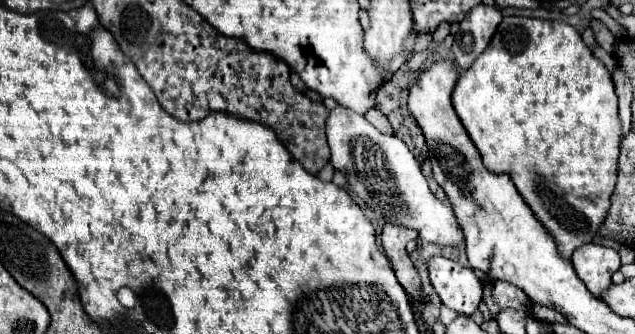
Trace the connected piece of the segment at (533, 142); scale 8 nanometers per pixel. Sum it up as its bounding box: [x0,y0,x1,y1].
[452,16,618,256]

